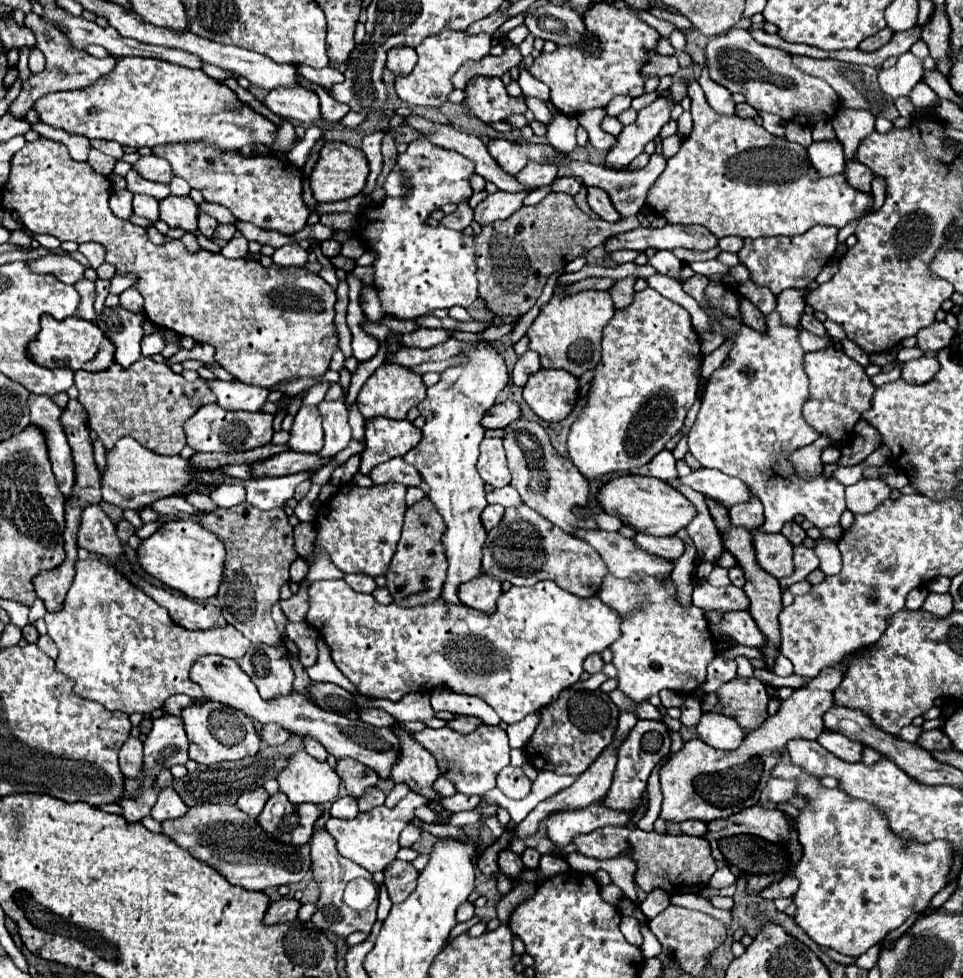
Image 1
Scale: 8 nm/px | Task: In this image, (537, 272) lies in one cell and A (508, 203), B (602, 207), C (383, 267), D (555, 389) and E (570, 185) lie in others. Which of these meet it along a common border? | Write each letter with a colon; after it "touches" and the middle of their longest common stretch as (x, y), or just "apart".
A: touches (505, 218)
B: touches (607, 220)
C: touches (475, 267)
D: apart
E: touches (565, 193)

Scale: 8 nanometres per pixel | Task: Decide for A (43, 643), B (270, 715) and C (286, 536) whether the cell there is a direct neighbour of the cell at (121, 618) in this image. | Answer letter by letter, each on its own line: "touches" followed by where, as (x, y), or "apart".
A: touches (54, 644)
B: touches (203, 656)
C: touches (240, 632)

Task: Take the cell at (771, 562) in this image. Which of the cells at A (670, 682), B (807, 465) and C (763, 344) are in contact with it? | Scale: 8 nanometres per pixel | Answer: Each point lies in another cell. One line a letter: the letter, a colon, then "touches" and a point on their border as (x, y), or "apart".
A: apart
B: apart
C: touches (768, 531)

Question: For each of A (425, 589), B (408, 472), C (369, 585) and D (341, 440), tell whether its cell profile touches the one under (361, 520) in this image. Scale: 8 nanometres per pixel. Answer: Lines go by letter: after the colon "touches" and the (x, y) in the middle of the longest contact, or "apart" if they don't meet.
A: touches (397, 542)
B: touches (391, 482)
C: touches (360, 573)
D: apart

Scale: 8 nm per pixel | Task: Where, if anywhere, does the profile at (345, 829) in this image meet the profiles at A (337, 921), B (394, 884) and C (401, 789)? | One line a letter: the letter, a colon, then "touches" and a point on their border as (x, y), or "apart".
A: touches (342, 854)
B: touches (389, 864)
C: touches (398, 801)

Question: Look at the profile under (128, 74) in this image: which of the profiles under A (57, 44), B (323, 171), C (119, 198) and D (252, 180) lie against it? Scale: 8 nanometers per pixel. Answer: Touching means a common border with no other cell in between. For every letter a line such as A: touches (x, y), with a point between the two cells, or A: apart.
A: touches (74, 89)
B: apart
C: apart
D: touches (197, 142)

